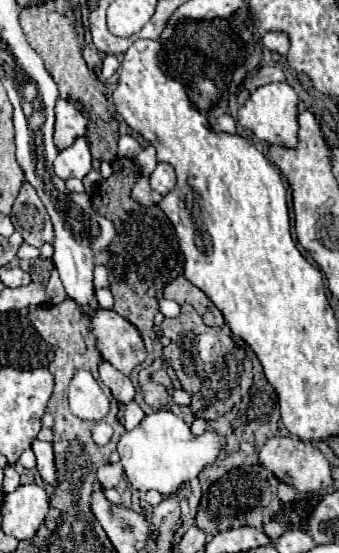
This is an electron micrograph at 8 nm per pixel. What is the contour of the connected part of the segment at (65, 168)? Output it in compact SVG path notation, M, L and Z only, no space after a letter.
M77 138L73 146L61 150L53 162L53 170L61 180L83 178L91 170L91 154L85 138Z

